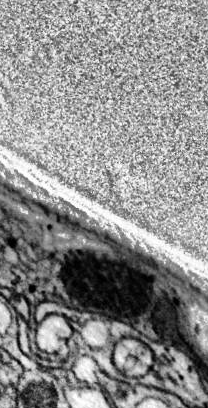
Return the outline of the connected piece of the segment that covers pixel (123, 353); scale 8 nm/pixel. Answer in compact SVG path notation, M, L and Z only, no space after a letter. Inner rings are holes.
M122 338L114 348L114 364L126 376L144 376L154 364L154 354L144 342Z

